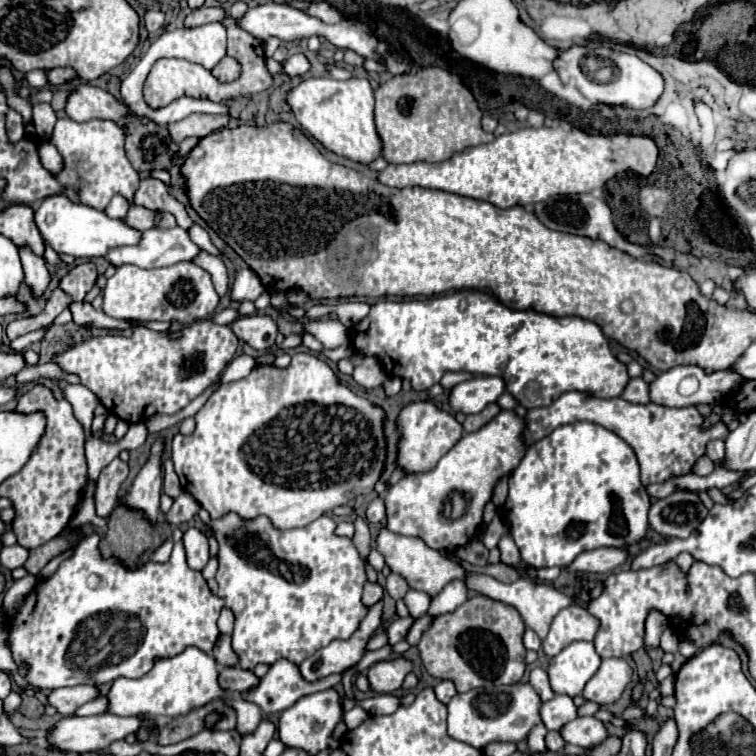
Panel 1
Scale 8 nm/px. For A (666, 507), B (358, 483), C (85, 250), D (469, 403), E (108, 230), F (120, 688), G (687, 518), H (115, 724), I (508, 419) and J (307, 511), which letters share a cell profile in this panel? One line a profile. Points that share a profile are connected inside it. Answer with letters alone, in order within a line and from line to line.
A G
B J
C E
D
F
H
I

